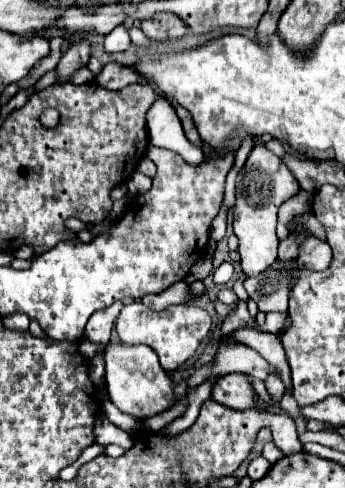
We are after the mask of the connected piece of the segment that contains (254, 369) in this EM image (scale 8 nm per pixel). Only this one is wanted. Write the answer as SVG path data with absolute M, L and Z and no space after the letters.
M228 345L218 349L214 357L214 365L204 365L196 369L188 381L188 391L200 385L208 377L218 377L226 373L246 373L256 379L266 379L270 371L276 371L262 355L246 345Z

